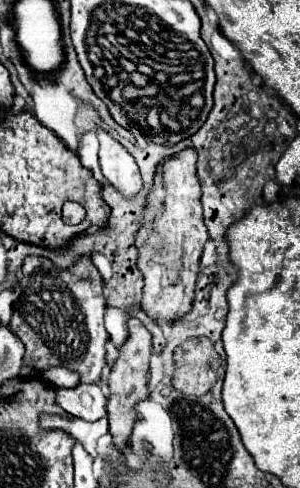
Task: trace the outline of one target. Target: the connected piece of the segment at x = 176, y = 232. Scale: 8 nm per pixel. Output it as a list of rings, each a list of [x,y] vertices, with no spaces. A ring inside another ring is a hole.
[[[188,147],[180,153],[172,155],[164,161],[154,177],[154,187],[150,189],[140,221],[140,229],[136,233],[136,247],[138,247],[138,269],[144,277],[144,291],[142,291],[142,309],[150,317],[162,317],[168,321],[180,319],[184,313],[190,311],[194,299],[194,285],[200,271],[200,255],[204,251],[208,237],[204,219],[202,219],[202,201],[200,201],[200,181],[196,177],[196,149]]]

